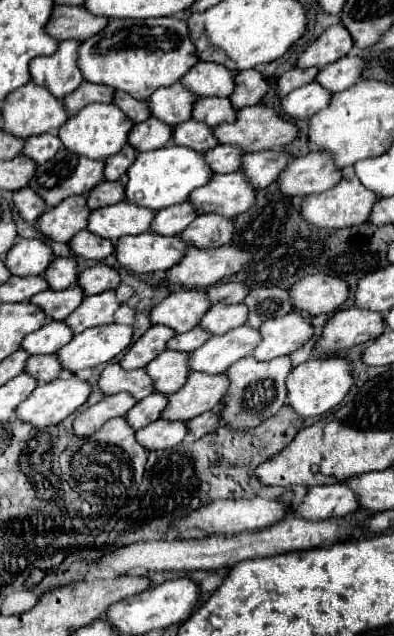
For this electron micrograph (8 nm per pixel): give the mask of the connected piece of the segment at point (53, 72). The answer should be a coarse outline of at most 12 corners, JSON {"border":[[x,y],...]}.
{"border":[[61,41],[55,55],[31,61],[31,79],[63,99],[85,79],[81,41]]}

